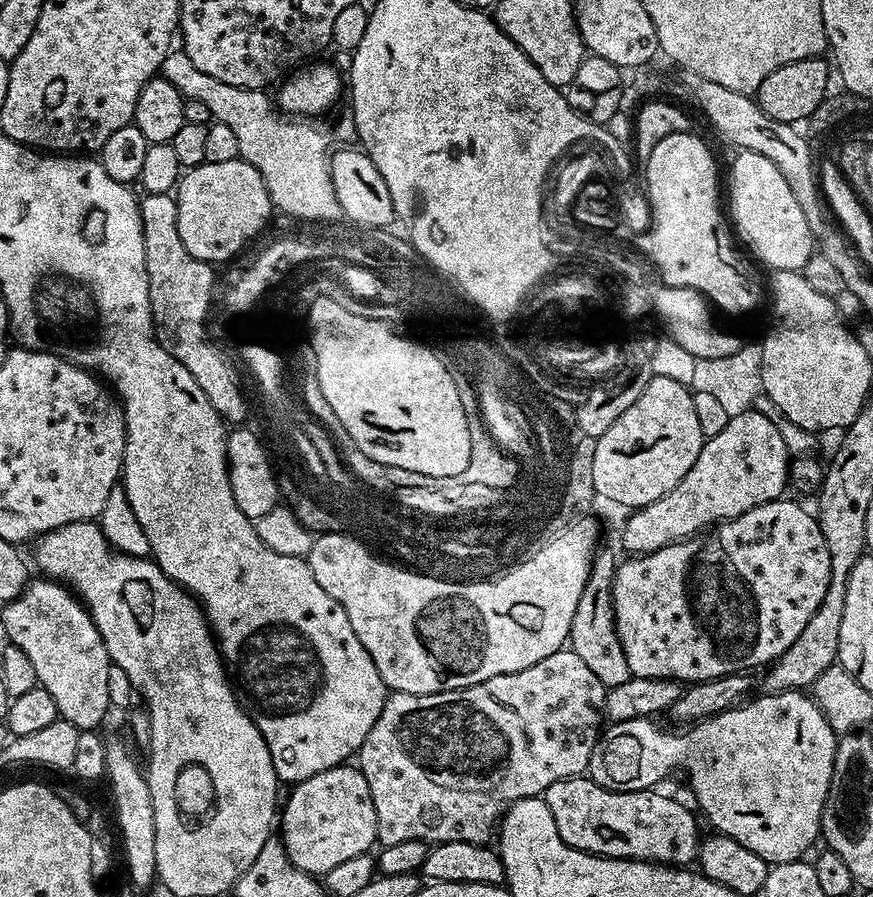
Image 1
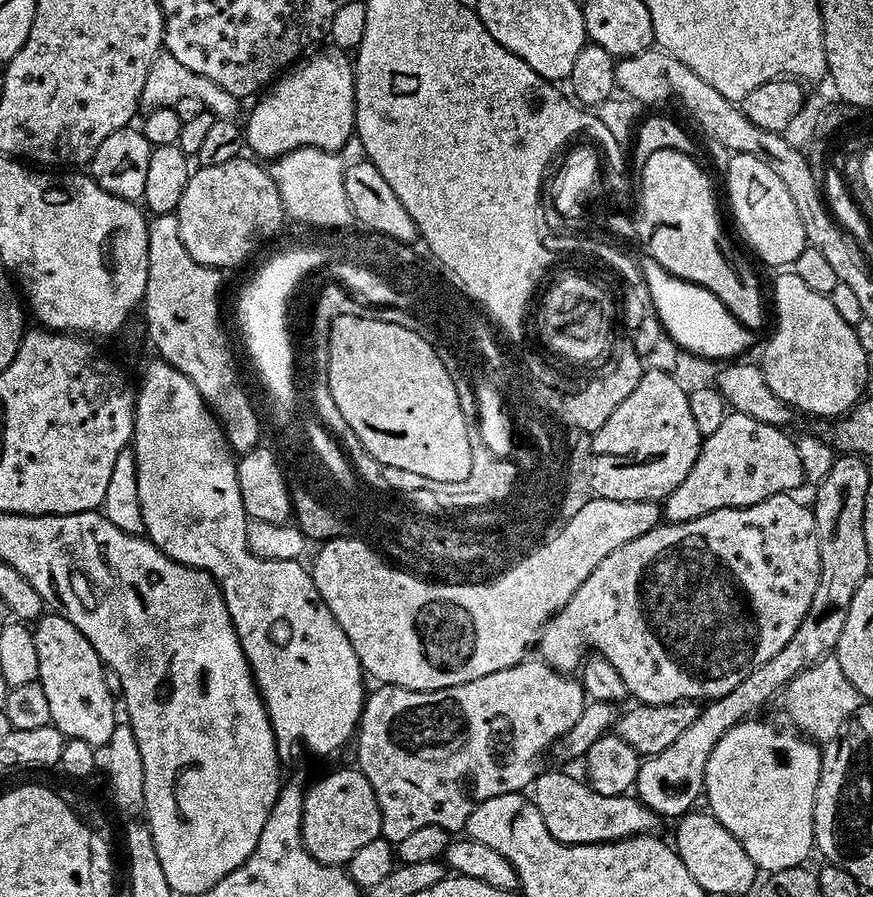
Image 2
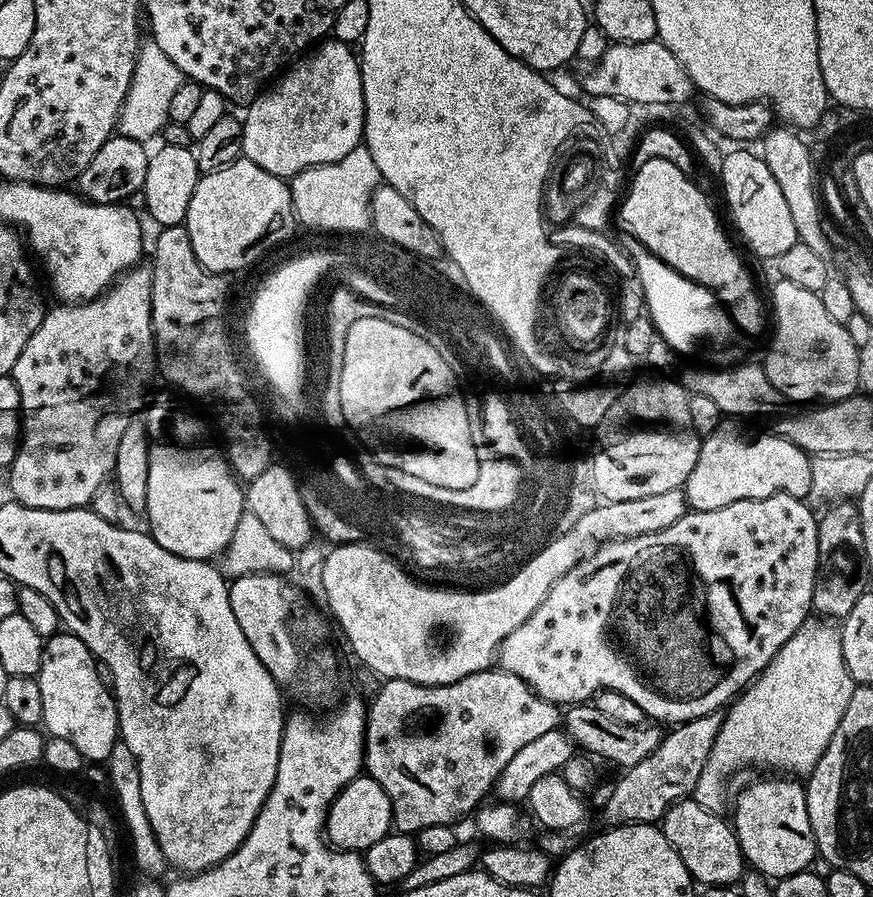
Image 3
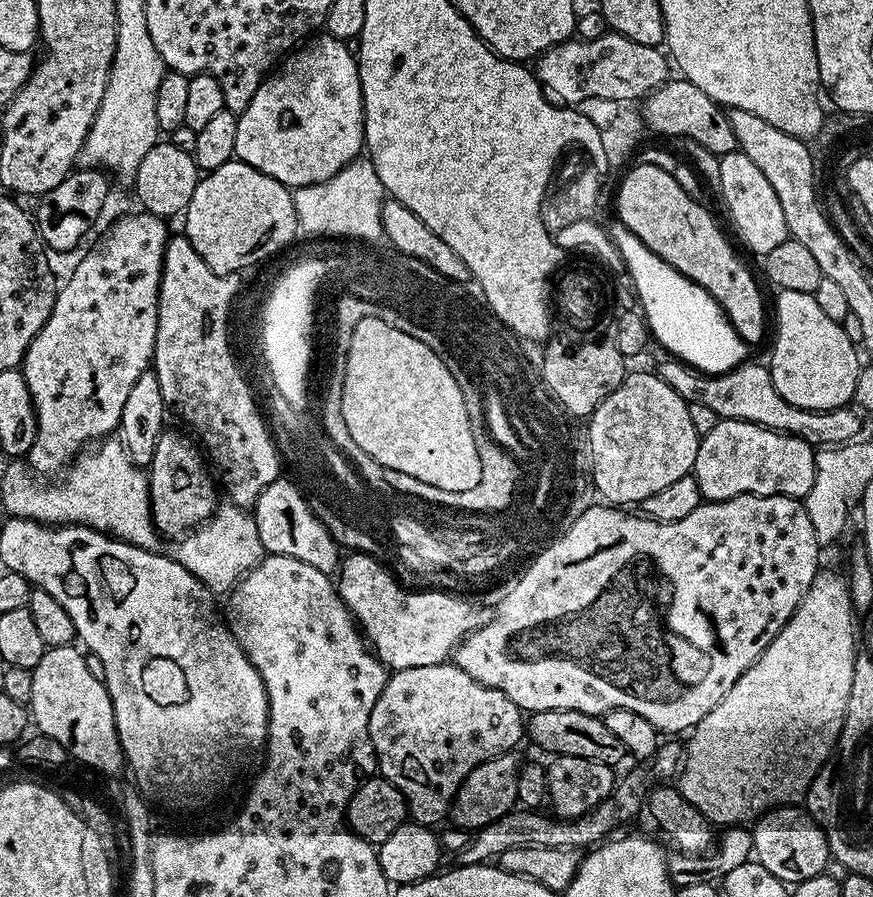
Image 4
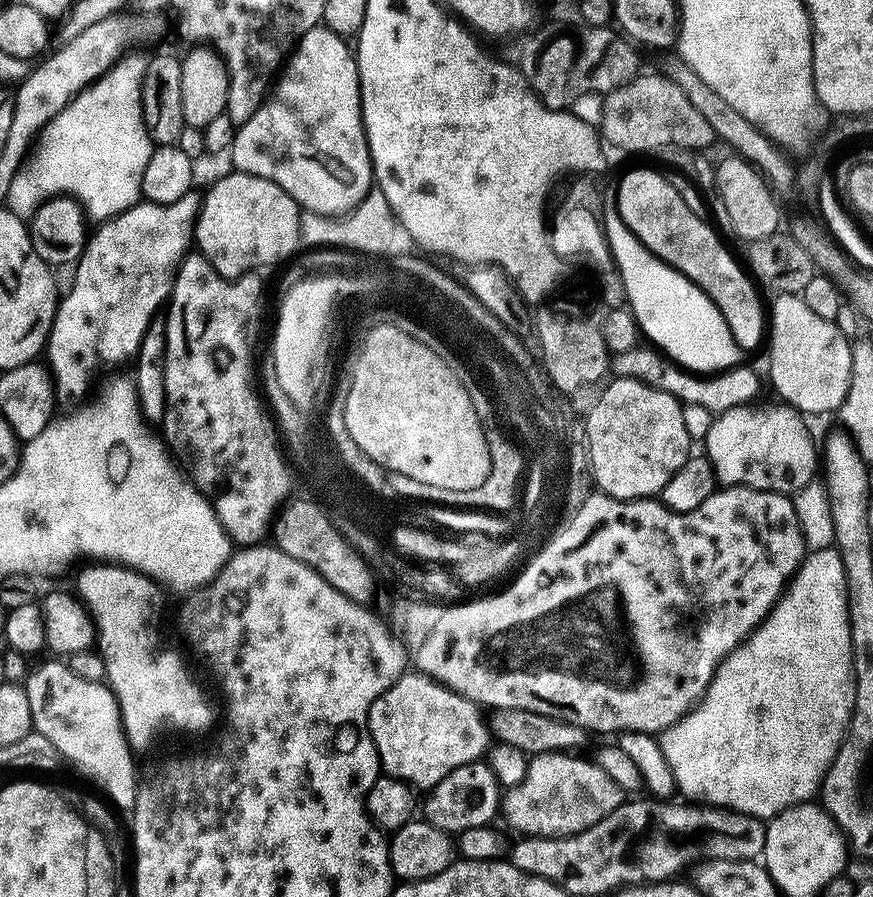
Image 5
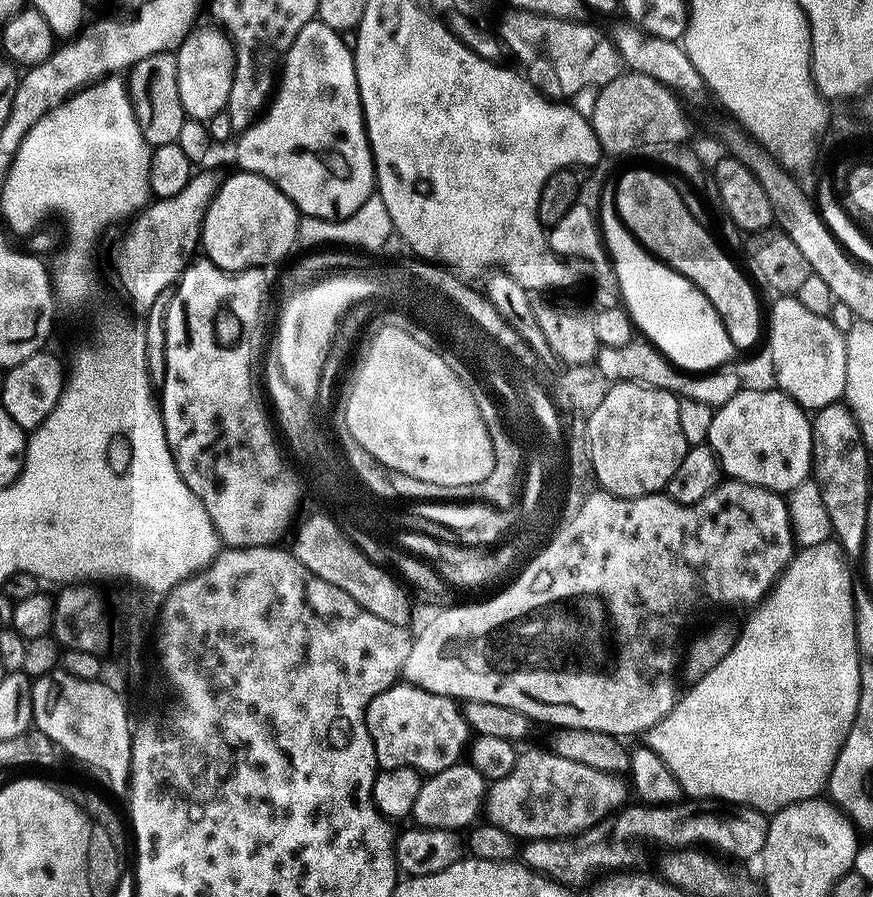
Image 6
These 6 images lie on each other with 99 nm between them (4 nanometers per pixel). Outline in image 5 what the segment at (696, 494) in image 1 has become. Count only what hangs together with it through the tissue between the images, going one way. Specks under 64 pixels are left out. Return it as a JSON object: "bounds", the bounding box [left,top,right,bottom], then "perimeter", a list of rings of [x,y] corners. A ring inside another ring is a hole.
{"bounds":[702,406,818,494],"perimeter":[[[741,406],[719,413],[710,426],[710,434],[702,442],[706,455],[714,470],[716,479],[724,486],[757,488],[763,492],[782,492],[795,494],[810,483],[817,475],[818,444],[812,441],[808,428],[804,425],[805,417],[791,406],[780,408],[756,408]]]}

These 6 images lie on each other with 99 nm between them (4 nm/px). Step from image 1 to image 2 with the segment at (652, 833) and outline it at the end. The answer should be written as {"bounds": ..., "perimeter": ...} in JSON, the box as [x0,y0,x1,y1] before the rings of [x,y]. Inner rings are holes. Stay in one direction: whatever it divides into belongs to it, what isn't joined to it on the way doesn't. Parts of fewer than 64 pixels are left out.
{"bounds":[530,771,661,844],"perimeter":[[[541,771],[530,785],[530,798],[546,822],[546,830],[563,844],[610,844],[628,836],[647,836],[657,831],[661,817],[635,795],[598,794],[583,779],[575,780],[568,772]]]}

